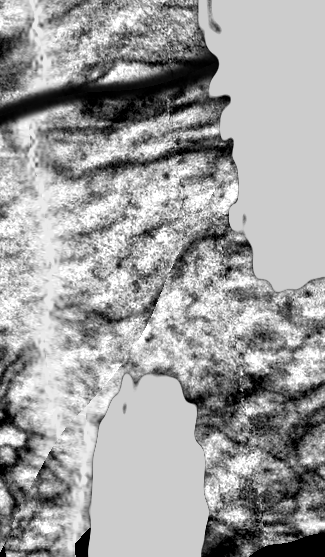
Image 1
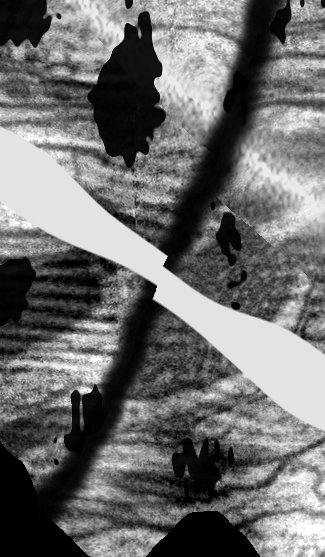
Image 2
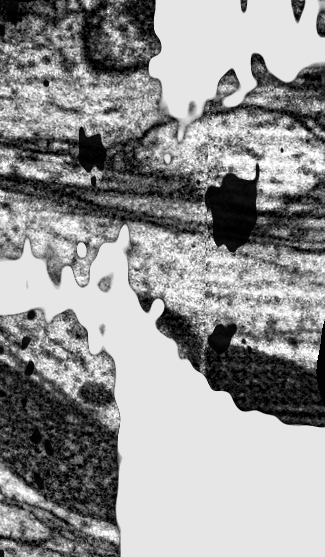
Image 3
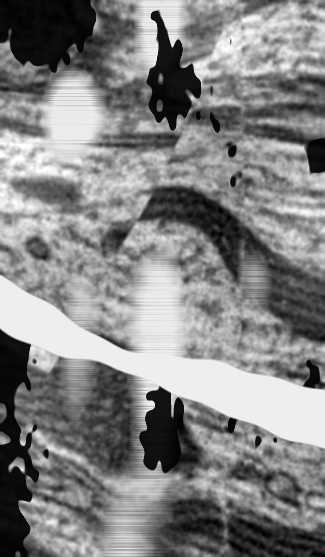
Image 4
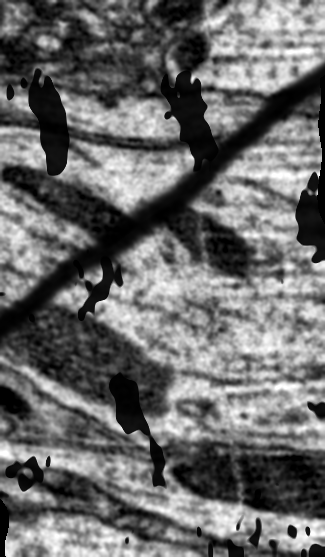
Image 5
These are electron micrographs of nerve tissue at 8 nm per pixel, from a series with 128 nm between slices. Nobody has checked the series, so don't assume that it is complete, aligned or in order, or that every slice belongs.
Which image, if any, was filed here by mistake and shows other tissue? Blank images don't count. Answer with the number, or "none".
none

